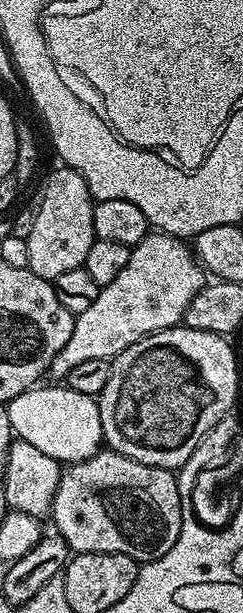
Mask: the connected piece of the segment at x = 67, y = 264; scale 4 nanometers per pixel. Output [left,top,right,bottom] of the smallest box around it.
[25,166,96,281]

